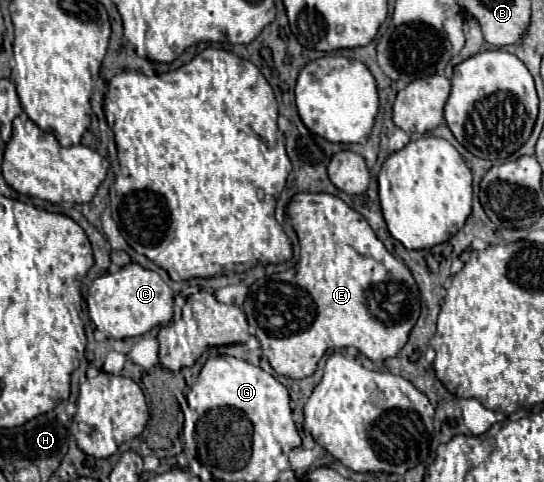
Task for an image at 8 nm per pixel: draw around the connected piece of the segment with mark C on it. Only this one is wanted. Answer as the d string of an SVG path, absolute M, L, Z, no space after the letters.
M131 262L117 272L105 272L93 280L87 292L87 308L99 332L107 338L123 340L167 324L173 318L173 292L157 272Z

